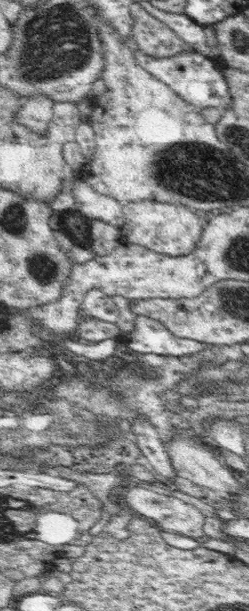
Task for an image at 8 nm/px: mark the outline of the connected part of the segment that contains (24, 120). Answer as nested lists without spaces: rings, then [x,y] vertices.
[[[33,95],[24,99],[23,106],[16,112],[16,123],[42,138],[47,137],[49,123],[53,117],[54,101],[47,95]]]

